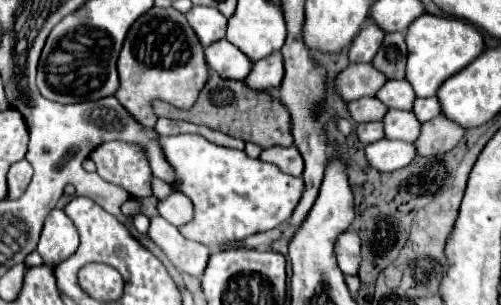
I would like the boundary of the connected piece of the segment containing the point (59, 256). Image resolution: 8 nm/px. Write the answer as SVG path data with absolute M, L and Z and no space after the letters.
M52 210L46 218L38 252L44 258L44 264L54 268L58 262L72 256L72 252L78 248L78 232L72 224L72 220L62 210Z

